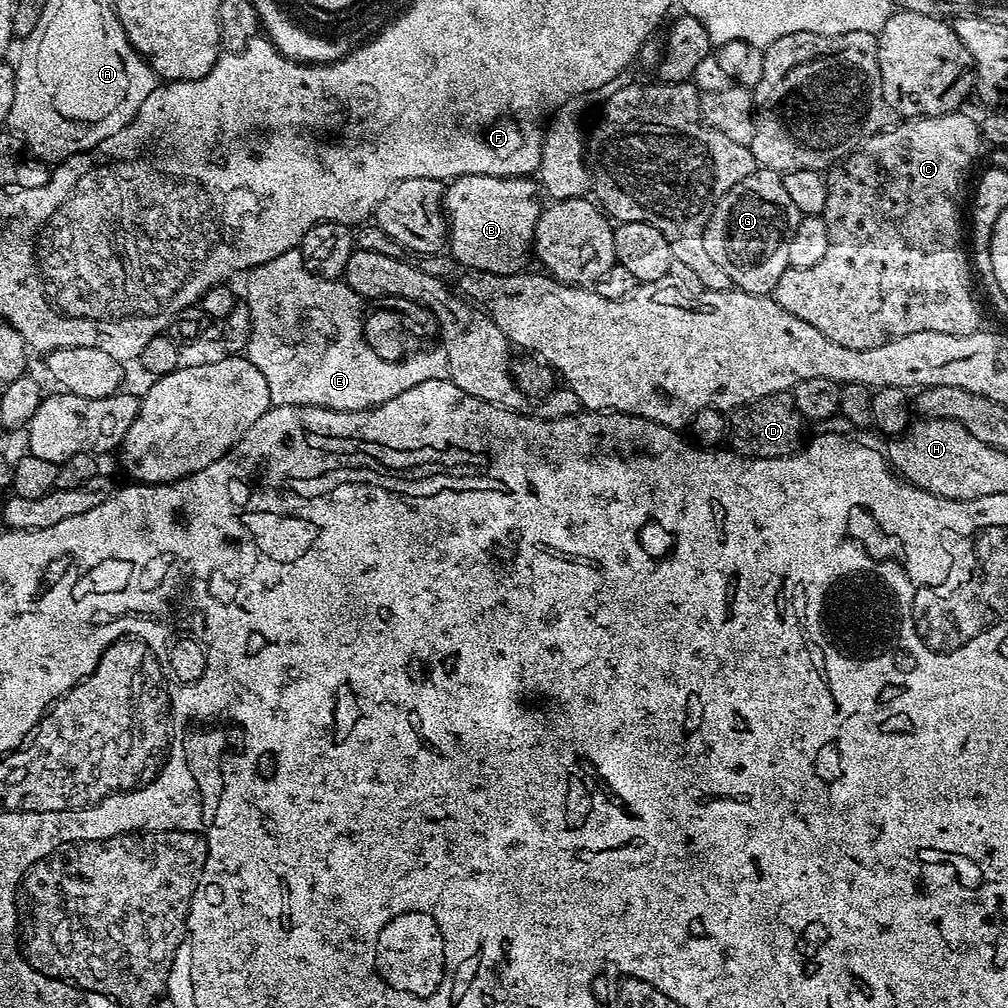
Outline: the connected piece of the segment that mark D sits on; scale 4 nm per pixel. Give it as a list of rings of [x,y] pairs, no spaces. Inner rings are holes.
[[[775,392],[731,409],[727,422],[727,443],[731,451],[740,456],[790,456],[793,452],[801,451],[806,440],[804,416],[798,406],[794,406],[791,394],[783,392]]]

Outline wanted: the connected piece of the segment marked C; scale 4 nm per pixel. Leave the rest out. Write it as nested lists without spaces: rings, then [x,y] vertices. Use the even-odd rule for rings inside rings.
[[[964,110],[938,114],[937,116],[913,116],[901,119],[900,124],[888,128],[885,132],[876,132],[860,149],[849,151],[827,173],[826,204],[822,213],[826,222],[826,254],[814,266],[805,268],[787,268],[778,278],[774,298],[794,318],[802,318],[802,322],[810,322],[814,330],[822,330],[830,342],[838,342],[838,346],[850,346],[850,350],[870,350],[874,346],[882,346],[894,338],[902,338],[902,334],[918,334],[918,330],[938,330],[938,334],[970,334],[981,331],[980,308],[976,305],[974,288],[974,272],[970,267],[970,256],[966,251],[966,232],[960,229],[960,195],[964,192],[964,183],[968,180],[968,171],[982,149],[982,137],[979,123],[964,113]]]

